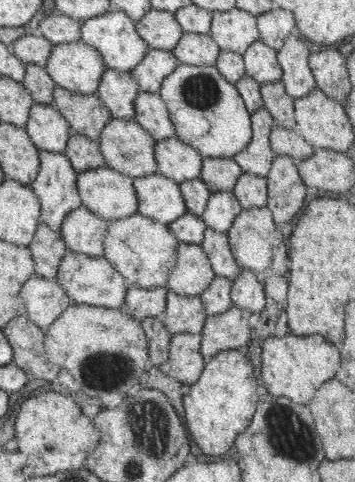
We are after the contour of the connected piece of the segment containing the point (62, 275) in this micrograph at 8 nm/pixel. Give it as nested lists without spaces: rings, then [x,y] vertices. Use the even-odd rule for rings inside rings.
[[[70,250],[60,260],[60,266],[56,272],[56,281],[68,293],[72,302],[112,309],[124,307],[126,290],[129,285],[123,276],[112,267],[106,257],[88,256]]]

